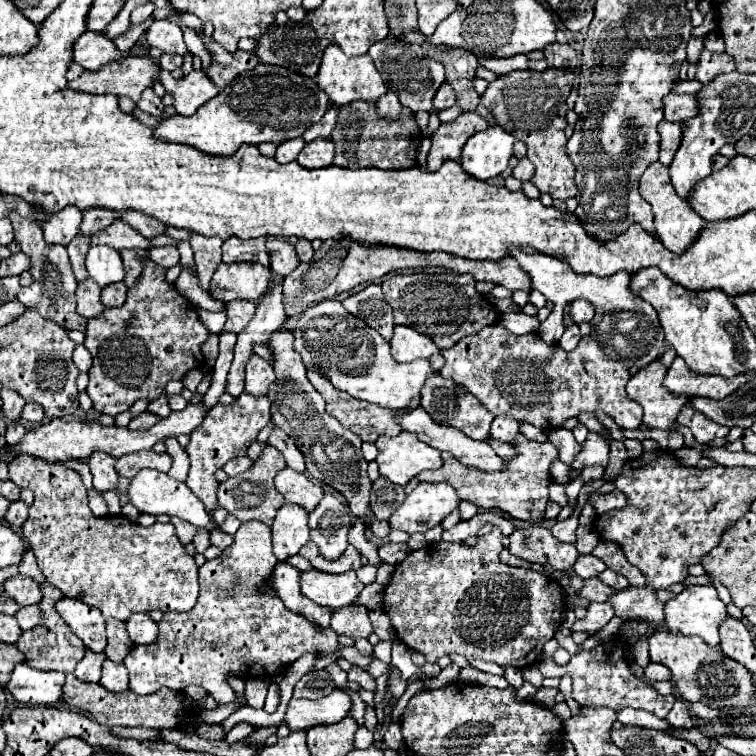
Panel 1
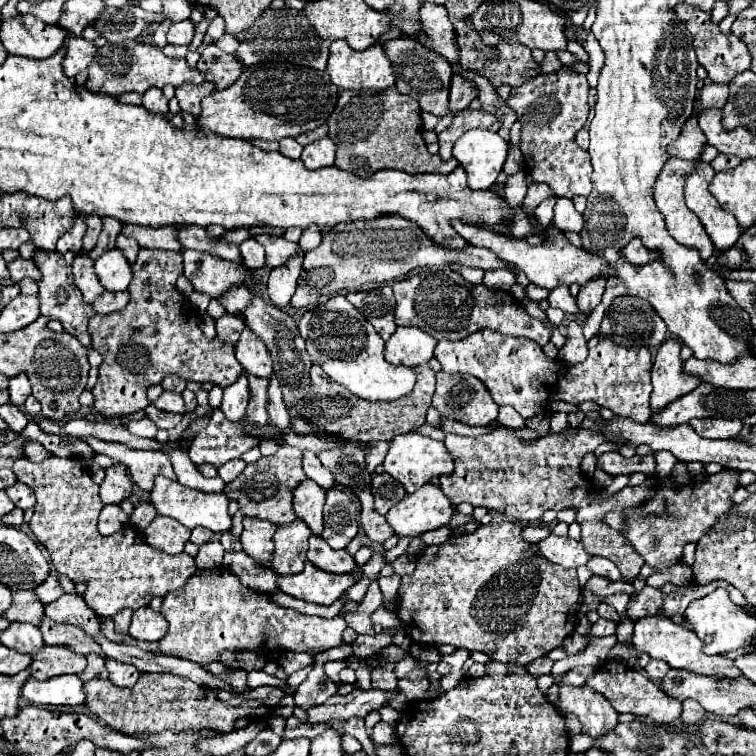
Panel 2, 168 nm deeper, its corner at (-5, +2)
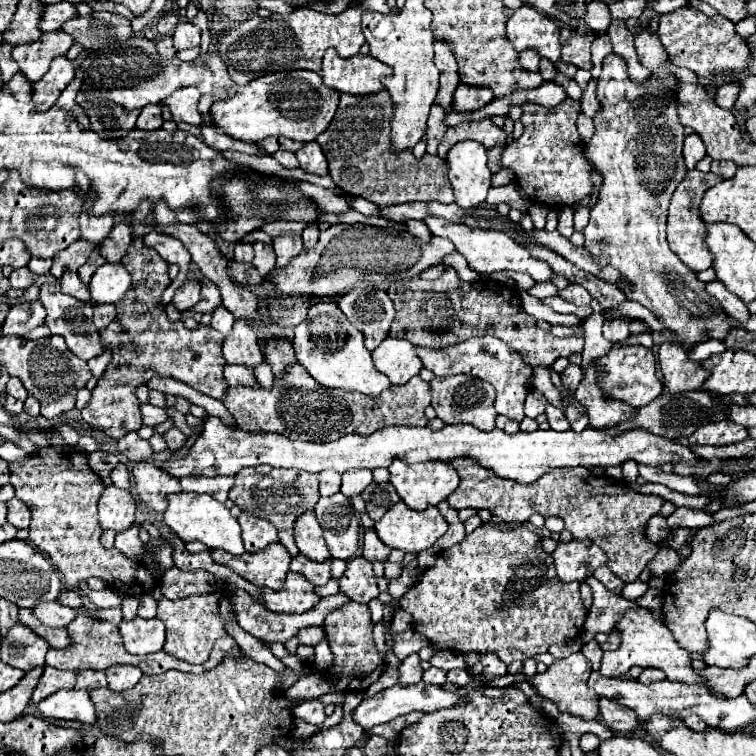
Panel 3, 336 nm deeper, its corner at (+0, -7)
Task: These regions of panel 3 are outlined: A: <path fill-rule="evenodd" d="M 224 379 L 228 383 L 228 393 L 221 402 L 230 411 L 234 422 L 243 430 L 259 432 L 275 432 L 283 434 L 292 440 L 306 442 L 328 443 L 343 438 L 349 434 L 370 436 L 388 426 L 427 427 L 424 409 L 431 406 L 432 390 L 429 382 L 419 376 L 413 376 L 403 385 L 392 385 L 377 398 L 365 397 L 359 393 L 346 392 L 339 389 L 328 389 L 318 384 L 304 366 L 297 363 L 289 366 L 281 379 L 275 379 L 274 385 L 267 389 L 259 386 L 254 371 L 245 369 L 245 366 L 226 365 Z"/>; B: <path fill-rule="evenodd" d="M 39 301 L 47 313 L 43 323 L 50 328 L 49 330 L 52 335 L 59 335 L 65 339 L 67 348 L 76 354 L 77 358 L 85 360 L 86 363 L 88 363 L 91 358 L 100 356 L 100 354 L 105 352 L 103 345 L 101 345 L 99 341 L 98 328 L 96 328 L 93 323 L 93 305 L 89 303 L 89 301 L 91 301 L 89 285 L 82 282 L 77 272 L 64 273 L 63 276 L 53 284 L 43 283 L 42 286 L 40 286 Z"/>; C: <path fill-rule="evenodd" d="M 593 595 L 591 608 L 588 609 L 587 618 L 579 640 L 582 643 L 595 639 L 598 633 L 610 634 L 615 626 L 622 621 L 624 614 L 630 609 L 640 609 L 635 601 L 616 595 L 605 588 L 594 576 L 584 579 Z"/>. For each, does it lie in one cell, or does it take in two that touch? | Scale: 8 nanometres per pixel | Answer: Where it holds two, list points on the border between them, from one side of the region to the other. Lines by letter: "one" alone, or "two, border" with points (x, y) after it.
A: two, border (258, 385), (243, 385), (229, 387)
B: two, border (58, 280), (60, 288), (64, 293), (68, 293), (88, 303)
C: one

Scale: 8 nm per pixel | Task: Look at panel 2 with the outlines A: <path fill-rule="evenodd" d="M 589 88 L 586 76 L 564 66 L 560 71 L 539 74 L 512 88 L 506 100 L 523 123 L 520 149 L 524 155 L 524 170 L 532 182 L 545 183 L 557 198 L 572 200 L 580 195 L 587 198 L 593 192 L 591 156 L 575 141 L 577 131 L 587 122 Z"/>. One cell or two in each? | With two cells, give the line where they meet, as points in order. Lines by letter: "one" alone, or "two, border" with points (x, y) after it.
A: one

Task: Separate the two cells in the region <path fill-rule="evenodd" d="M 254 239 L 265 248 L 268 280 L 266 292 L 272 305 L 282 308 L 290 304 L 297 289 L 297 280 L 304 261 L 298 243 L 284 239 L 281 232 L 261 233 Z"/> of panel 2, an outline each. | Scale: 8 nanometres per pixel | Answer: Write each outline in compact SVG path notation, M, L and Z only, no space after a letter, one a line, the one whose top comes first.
M281 232L261 233L260 235L255 235L254 239L265 248L265 265L268 270L284 265L286 261L296 256L298 243L287 241Z
M298 246L296 256L286 261L284 265L267 271L269 281L266 283L266 292L272 305L282 308L290 304L297 289L297 280L299 280L303 261L303 249Z

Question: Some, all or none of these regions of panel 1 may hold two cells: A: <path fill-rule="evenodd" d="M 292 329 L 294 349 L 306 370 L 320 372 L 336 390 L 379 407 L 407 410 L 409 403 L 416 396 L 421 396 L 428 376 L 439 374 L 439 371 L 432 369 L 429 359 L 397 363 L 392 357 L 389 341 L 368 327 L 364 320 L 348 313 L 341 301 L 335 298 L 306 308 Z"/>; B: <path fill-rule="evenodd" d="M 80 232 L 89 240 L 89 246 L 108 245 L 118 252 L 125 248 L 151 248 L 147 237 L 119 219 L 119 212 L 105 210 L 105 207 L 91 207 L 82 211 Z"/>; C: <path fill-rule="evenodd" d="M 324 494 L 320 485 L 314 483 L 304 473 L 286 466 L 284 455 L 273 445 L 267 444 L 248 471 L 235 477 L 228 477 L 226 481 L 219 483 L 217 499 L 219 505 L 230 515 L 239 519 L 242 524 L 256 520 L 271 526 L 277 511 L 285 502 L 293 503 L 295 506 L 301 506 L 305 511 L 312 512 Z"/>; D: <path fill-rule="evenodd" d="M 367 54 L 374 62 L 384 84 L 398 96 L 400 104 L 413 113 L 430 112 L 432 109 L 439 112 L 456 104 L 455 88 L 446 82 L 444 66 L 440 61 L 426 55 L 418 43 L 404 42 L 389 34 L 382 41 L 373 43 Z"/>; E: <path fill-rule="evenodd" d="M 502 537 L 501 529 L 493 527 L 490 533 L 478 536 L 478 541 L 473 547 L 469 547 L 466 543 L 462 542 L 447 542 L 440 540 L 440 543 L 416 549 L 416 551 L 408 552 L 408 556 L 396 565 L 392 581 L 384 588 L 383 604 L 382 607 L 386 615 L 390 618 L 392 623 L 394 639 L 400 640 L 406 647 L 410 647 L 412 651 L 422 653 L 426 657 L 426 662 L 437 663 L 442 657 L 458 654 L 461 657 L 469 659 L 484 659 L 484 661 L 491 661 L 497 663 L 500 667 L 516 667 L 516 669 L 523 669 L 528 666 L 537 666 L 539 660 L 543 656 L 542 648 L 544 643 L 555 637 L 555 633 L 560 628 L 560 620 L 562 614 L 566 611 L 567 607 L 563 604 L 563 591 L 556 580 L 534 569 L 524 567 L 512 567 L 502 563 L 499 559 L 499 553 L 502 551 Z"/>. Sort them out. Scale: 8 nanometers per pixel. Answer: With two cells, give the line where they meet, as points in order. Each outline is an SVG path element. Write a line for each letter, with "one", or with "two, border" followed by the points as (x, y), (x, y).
A: one
B: two, border (118, 219), (116, 218), (96, 233), (86, 236)
C: two, border (287, 466), (284, 466), (274, 476), (272, 481), (285, 501)
D: two, border (445, 80), (431, 99), (433, 108)
E: one

